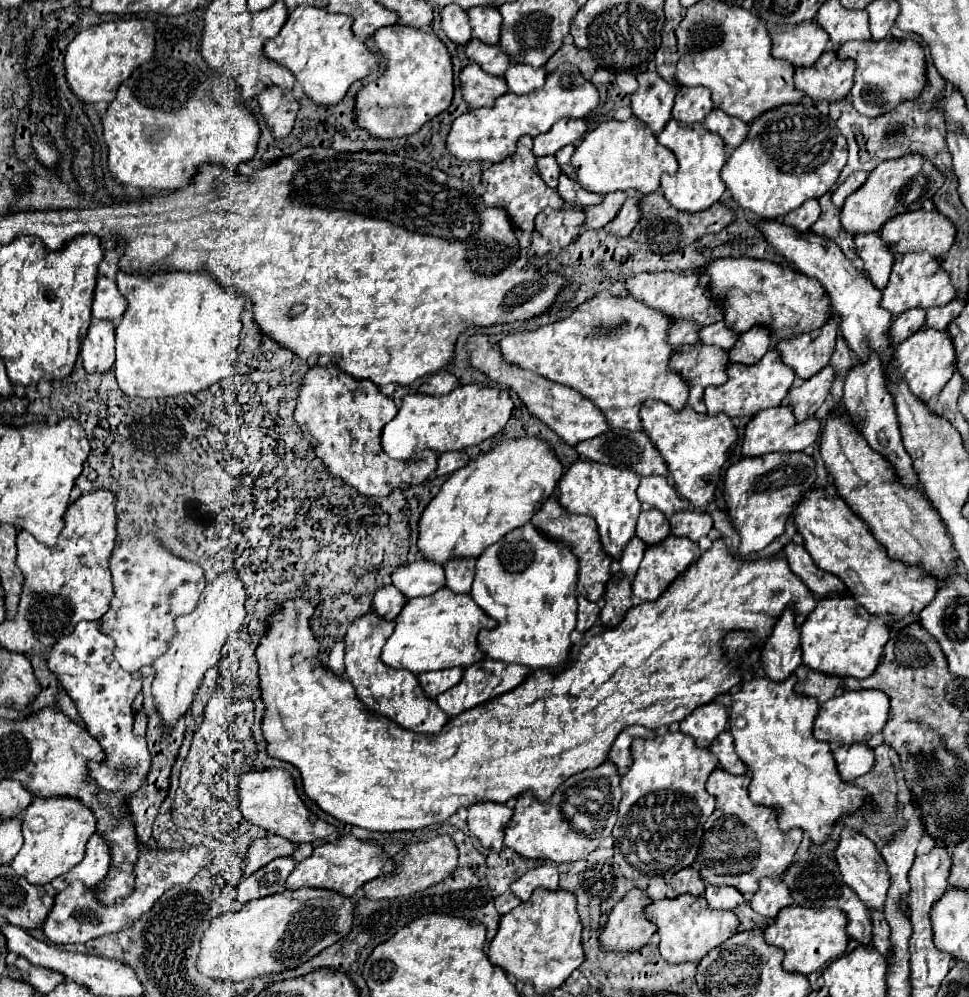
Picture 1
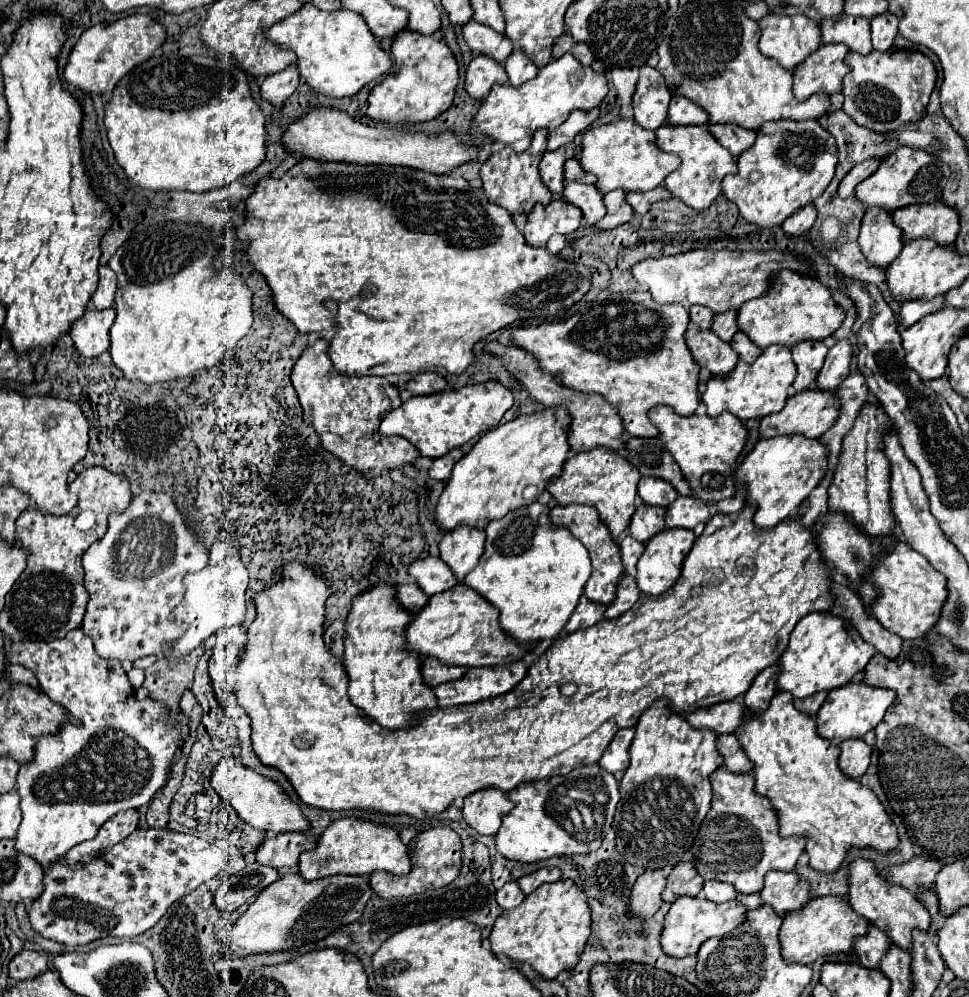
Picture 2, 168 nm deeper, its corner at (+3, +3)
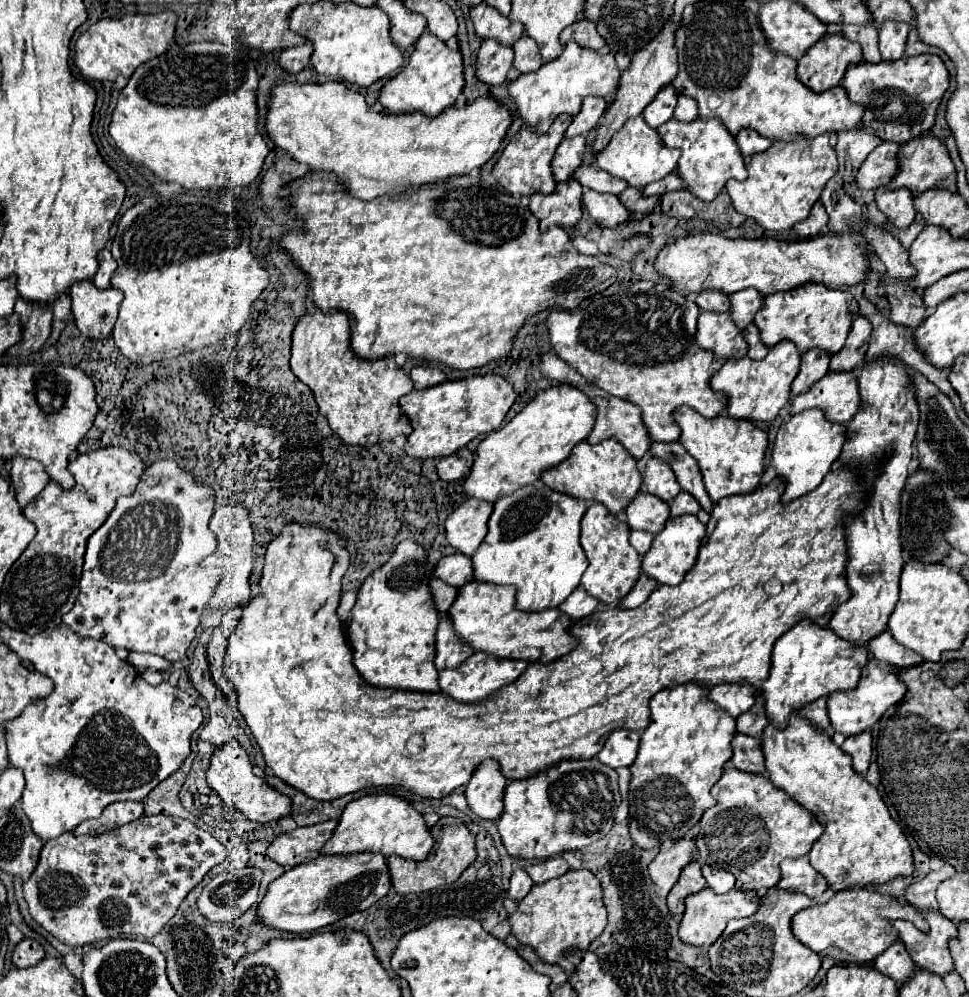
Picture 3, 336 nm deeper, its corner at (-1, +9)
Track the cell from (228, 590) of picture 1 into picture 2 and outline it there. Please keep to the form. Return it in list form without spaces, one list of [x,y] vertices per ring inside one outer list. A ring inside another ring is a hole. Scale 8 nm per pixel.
[[[227,535],[223,541],[213,543],[209,551],[209,565],[185,577],[185,601],[179,607],[175,607],[175,615],[177,621],[187,621],[189,629],[181,639],[173,643],[169,651],[165,651],[165,657],[177,659],[181,655],[187,655],[195,647],[199,647],[211,633],[241,623],[247,611],[247,601],[245,601],[247,583],[249,583],[249,573],[239,557],[239,541],[233,535]]]

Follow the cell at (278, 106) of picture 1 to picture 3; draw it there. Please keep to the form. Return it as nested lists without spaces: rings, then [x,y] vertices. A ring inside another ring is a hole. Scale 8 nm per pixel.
[[[307,41],[301,47],[293,47],[293,49],[285,49],[279,57],[279,67],[283,71],[287,71],[289,75],[297,75],[299,71],[303,71],[309,65],[313,53],[313,45]]]

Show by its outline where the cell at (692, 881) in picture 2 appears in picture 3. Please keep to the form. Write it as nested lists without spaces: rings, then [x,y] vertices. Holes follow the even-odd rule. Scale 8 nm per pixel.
[[[691,861],[683,871],[681,871],[681,877],[679,881],[673,885],[673,889],[669,891],[667,895],[667,905],[669,905],[669,911],[671,913],[683,913],[685,905],[683,905],[683,899],[689,895],[689,893],[697,893],[701,889],[707,887],[707,881],[705,877],[701,875],[701,865],[699,861]]]

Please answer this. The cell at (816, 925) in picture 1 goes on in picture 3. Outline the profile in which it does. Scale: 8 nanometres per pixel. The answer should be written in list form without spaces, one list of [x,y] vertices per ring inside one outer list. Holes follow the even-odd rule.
[[[857,887],[857,889],[837,891],[833,899],[829,899],[827,903],[813,903],[809,909],[799,911],[793,917],[791,931],[801,943],[805,943],[821,957],[833,957],[837,961],[863,965],[863,963],[873,963],[873,959],[879,953],[883,953],[893,941],[897,941],[899,935],[891,927],[893,919],[911,921],[921,931],[929,929],[921,913],[909,903],[897,901],[895,897],[881,895],[871,889]]]

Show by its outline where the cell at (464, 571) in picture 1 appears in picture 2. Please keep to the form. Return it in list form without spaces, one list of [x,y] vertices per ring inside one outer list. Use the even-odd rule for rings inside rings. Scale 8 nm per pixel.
[[[457,525],[447,531],[439,543],[441,559],[457,573],[457,579],[463,583],[465,575],[477,565],[483,553],[485,531],[479,531],[469,525]]]

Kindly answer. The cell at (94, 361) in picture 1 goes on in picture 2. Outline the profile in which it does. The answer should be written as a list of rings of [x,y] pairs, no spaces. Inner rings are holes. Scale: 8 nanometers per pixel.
[[[93,307],[85,309],[85,315],[77,319],[69,331],[77,351],[85,357],[101,355],[109,349],[109,329],[115,321],[115,309],[97,311]]]

